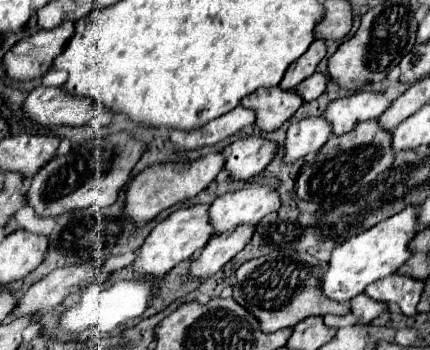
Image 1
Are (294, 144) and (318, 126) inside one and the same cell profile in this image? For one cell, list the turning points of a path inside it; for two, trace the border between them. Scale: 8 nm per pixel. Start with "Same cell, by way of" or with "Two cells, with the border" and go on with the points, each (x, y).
Same cell, by way of (306, 132)

